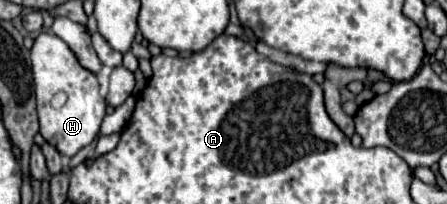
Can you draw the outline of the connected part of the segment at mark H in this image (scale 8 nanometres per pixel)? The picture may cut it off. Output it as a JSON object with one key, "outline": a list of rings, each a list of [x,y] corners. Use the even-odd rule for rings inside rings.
{"outline":[[[47,31],[39,33],[39,37],[35,39],[35,45],[31,49],[31,63],[41,135],[61,155],[73,157],[79,149],[89,145],[99,135],[99,127],[105,117],[107,103],[99,93],[97,77],[79,65],[77,57],[71,53],[65,41]],[[61,95],[65,97],[63,105]]]}

